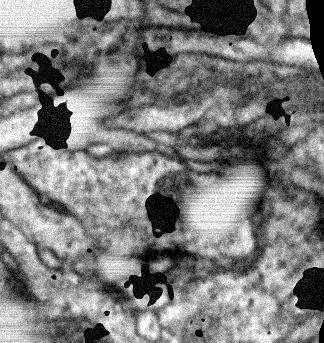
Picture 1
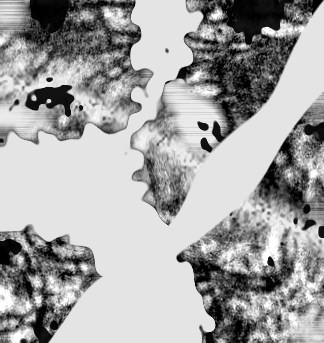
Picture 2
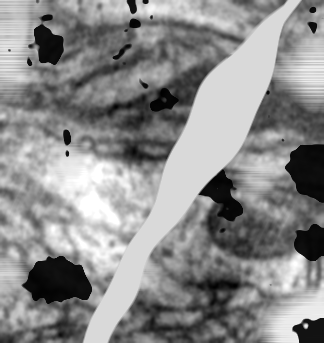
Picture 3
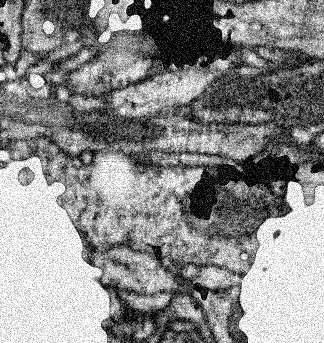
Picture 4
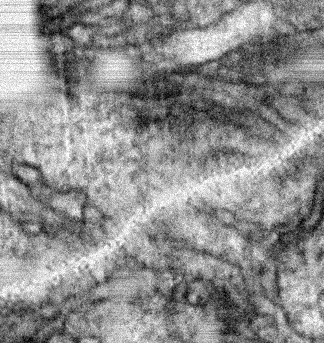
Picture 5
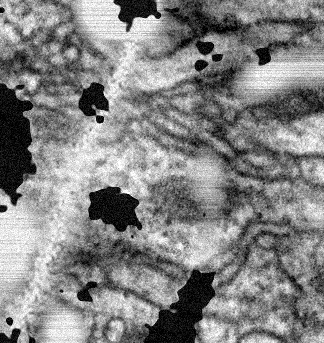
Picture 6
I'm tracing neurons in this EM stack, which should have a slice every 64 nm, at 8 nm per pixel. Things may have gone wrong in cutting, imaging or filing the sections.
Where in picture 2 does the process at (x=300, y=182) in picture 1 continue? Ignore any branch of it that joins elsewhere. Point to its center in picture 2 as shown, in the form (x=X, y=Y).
(x=294, y=181)

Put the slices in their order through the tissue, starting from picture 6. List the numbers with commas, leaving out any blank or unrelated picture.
6, 5, 4, 3, 2, 1

